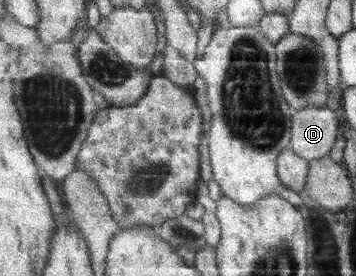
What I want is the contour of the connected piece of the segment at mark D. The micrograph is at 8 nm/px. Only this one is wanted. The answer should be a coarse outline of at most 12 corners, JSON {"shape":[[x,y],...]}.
{"shape":[[331,108],[295,111],[289,147],[311,161],[337,143]]}

